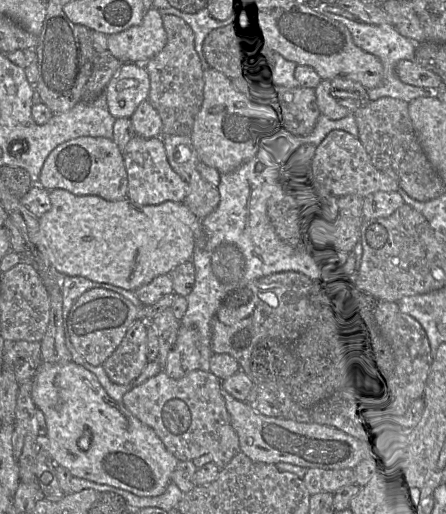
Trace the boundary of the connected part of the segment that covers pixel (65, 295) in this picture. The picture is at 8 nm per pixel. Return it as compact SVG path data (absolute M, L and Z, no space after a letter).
M61 276L62 307L64 316L69 313L72 306L86 291L93 288L103 288L118 293L131 301L136 307L143 304L134 291L125 290L108 283L98 283L84 277Z

